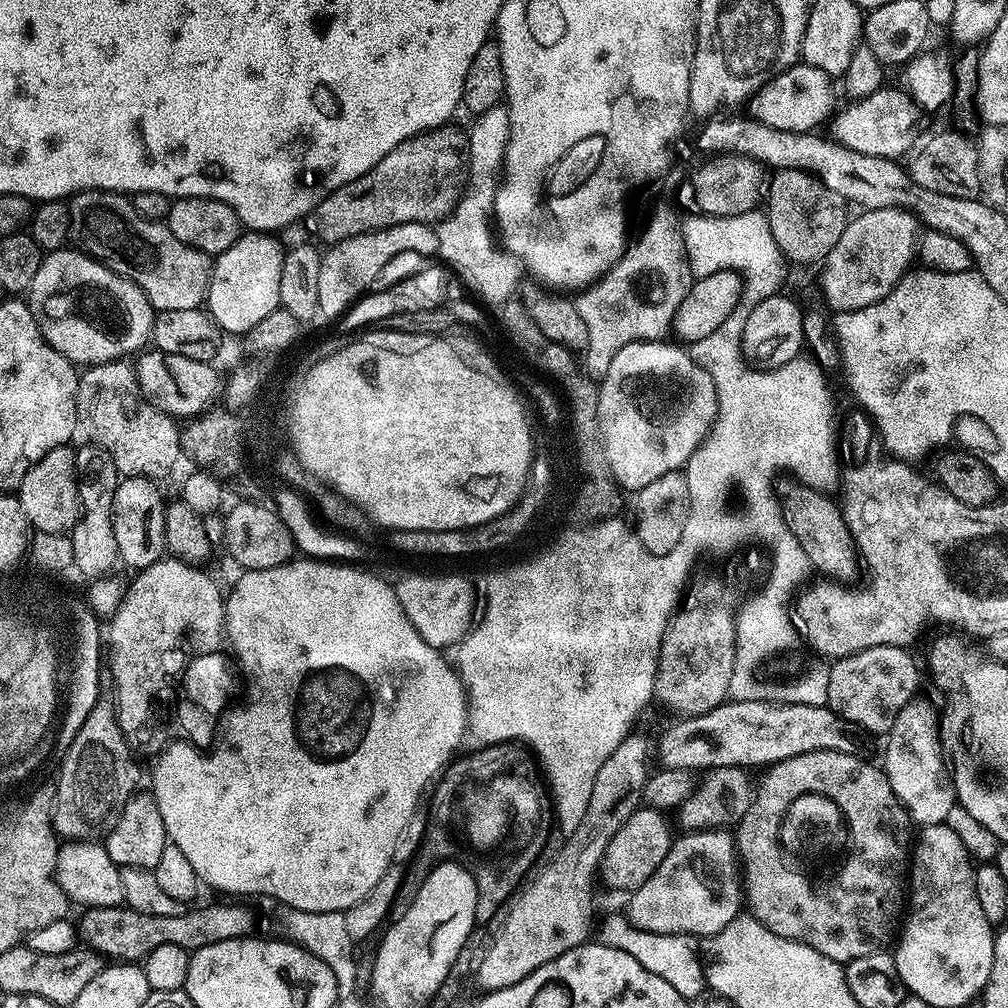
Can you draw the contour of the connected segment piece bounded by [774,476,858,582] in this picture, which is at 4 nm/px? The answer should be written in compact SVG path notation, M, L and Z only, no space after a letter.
M784 476L775 483L774 491L780 503L780 513L794 538L805 551L809 565L820 574L838 582L852 582L856 576L858 553L843 520L841 507L827 493L803 484L795 477Z

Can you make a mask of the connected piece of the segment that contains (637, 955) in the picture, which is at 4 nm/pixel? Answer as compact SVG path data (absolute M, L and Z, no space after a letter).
M627 915L608 916L604 920L604 925L600 928L599 943L606 946L614 946L614 950L626 950L630 958L637 960L650 974L658 974L658 978L663 978L678 990L690 1002L695 1001L695 996L700 996L706 992L706 981L704 979L704 962L701 949L693 937L682 934L654 934L634 926Z

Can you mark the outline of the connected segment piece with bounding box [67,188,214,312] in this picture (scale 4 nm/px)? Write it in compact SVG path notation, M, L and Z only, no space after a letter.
M91 188L88 192L75 193L67 201L67 206L70 218L69 241L99 264L105 264L110 271L133 280L146 294L156 312L194 310L205 303L208 284L212 281L213 257L194 246L186 246L186 242L178 242L178 238L170 234L167 223L142 218L142 214L134 210L131 199L125 193L103 192L100 188Z

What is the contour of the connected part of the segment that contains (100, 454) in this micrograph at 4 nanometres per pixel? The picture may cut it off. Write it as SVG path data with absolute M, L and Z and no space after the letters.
M84 442L76 448L76 489L80 499L80 516L72 527L70 537L73 542L73 562L75 571L85 576L85 581L91 582L109 575L112 567L117 567L120 555L118 554L118 541L114 539L114 522L112 521L112 507L114 506L114 490L118 490L121 482L118 466L114 466L114 458L106 454L97 444Z

